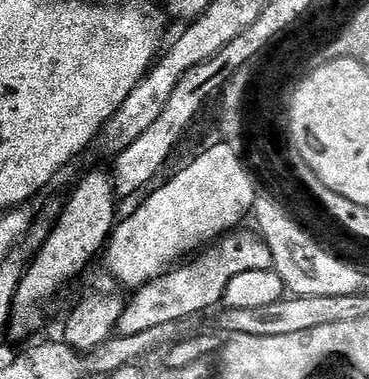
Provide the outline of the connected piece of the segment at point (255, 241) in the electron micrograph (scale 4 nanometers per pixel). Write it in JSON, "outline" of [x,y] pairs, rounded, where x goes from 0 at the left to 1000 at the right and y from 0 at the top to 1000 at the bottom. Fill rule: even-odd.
{"outline":[[[659,612],[607,617],[591,639],[531,668],[515,686],[477,699],[425,739],[358,773],[366,778],[352,778],[333,823],[320,831],[320,879],[331,887],[371,887],[371,876],[425,865],[425,855],[526,842],[526,828],[550,828],[602,799],[610,760],[621,760],[621,739],[631,739],[631,728],[653,718],[737,710],[740,668],[705,620],[691,612],[648,615]]]}

